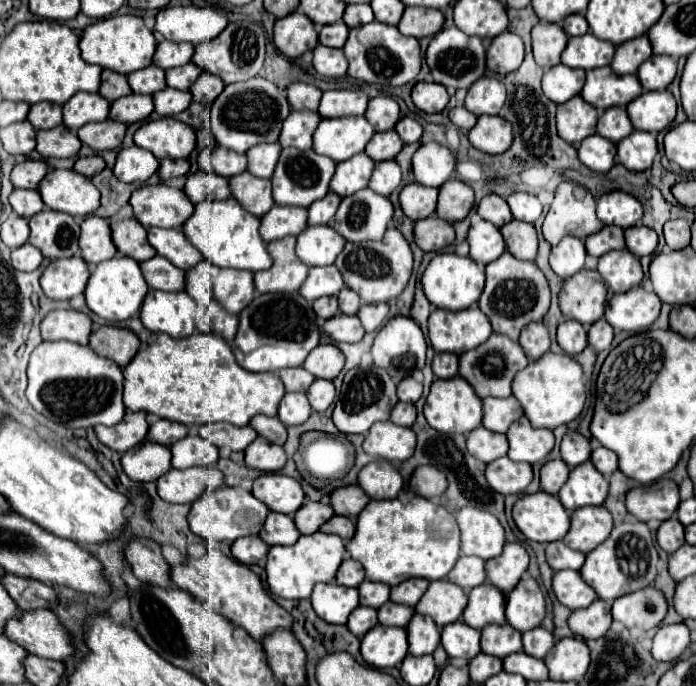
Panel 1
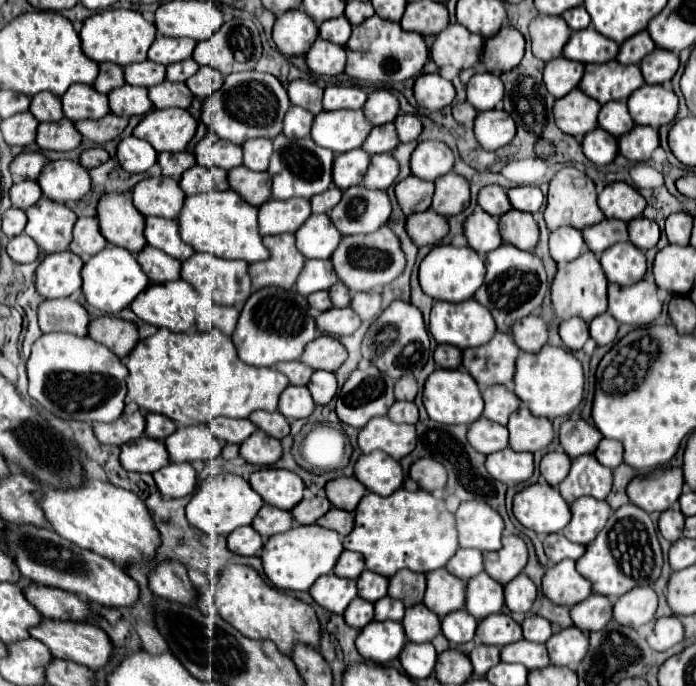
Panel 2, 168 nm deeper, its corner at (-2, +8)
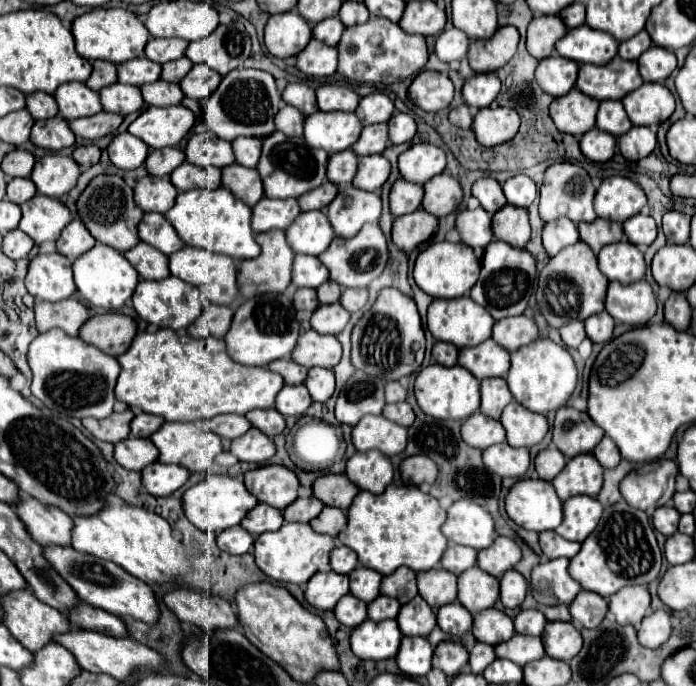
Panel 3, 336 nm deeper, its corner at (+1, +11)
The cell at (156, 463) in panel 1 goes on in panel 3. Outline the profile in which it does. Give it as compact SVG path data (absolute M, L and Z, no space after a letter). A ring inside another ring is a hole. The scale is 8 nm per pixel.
M127 437L115 445L115 461L125 469L143 471L159 459L159 449L149 439Z

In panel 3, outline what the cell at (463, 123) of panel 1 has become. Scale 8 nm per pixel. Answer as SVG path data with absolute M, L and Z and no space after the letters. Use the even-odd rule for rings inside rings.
M459 105L455 109L451 109L449 113L449 121L457 127L463 127L463 129L469 129L471 123L473 123L473 115L471 115L471 109L467 105Z

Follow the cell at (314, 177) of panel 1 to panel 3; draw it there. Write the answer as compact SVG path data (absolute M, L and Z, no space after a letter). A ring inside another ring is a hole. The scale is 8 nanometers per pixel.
M275 131L271 137L263 139L263 153L257 165L257 171L263 179L267 197L301 197L303 193L319 187L325 181L325 165L329 153L325 149L315 149L307 145L303 137L287 137L281 131Z

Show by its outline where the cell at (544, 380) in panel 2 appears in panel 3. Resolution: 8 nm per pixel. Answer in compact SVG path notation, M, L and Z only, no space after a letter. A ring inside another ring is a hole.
M537 339L531 345L525 345L523 349L511 353L507 383L515 401L519 401L533 413L547 415L549 411L555 411L569 401L571 393L577 387L577 367L567 349L553 343L551 339Z

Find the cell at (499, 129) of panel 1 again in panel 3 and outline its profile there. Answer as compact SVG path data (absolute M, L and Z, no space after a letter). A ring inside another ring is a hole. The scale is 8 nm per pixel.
M485 107L473 117L473 131L483 147L511 141L519 131L519 115L507 107Z

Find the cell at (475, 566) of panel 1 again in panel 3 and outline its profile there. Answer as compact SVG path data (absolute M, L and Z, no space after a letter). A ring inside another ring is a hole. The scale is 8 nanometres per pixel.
M449 545L441 557L441 567L455 575L461 575L475 563L477 563L477 551L465 545Z

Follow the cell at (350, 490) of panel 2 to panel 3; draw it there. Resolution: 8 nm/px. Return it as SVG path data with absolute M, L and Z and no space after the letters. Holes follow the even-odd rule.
M323 475L313 483L313 495L329 507L349 509L351 501L359 493L359 487L349 481L347 475Z

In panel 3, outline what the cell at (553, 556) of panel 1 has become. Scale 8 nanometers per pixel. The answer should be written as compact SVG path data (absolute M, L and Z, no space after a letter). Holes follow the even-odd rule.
M543 531L539 533L539 543L541 543L541 551L547 559L557 559L557 557L575 557L581 549L579 543L567 541L563 537L559 537L555 531Z

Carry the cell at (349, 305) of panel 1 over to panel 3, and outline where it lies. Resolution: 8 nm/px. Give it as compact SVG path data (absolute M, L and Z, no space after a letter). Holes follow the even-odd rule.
M325 281L323 285L319 285L317 295L319 295L321 303L337 303L341 297L341 287L333 281Z

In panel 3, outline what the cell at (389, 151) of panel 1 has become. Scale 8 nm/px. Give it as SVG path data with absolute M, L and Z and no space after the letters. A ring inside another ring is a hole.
M379 123L379 125L369 125L363 127L363 133L359 137L359 141L351 147L359 157L365 155L375 155L375 153L383 153L389 145L389 133L387 133L387 123Z

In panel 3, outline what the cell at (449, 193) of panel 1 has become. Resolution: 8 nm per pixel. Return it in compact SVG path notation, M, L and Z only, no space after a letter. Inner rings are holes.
M445 171L429 179L423 187L425 187L423 209L435 217L445 217L453 213L463 199L459 181Z

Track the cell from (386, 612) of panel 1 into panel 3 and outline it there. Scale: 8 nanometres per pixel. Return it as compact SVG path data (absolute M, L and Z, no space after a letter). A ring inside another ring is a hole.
M379 595L375 601L367 605L367 617L371 621L383 621L383 619L395 619L399 613L399 601L387 595Z

